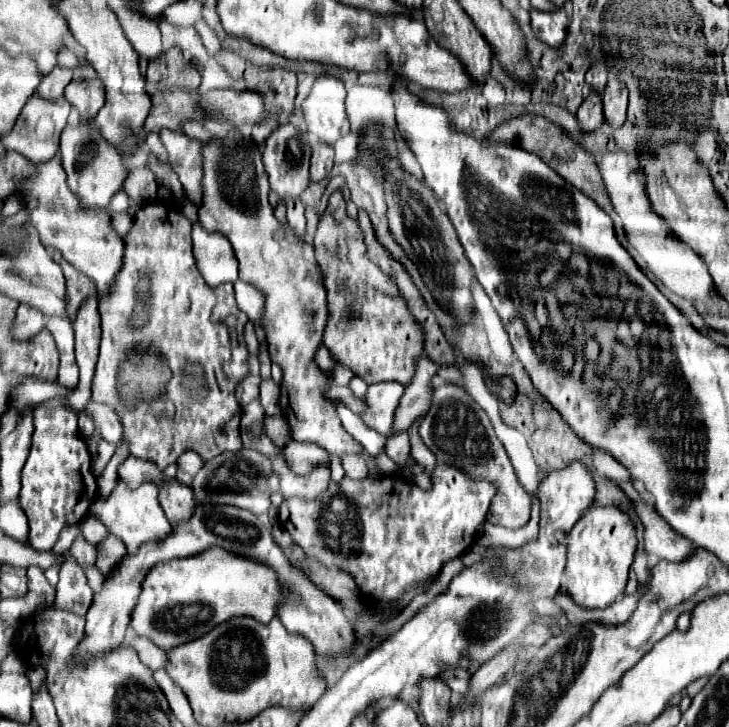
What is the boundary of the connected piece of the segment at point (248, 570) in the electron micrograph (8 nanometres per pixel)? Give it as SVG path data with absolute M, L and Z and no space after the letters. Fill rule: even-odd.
M207 549L193 557L157 563L149 571L131 617L131 627L137 635L169 651L233 617L253 617L267 625L283 603L289 603L289 593L283 591L277 573L269 565L225 549Z

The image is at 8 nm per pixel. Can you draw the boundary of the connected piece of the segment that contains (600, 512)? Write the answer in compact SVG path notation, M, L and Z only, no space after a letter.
M591 507L565 537L567 563L563 589L575 605L585 609L605 609L623 595L629 567L633 563L637 539L635 527L627 513L619 507Z

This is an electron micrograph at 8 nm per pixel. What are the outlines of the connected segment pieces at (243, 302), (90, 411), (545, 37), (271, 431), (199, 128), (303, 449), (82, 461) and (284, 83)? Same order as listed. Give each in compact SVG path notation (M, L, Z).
M237 281L235 283L235 293L237 293L237 305L241 307L243 313L247 313L249 321L257 327L265 327L263 325L263 305L265 305L265 295L261 293L261 289L257 289L255 285L249 285L245 281Z
M89 401L87 407L83 409L83 413L93 421L95 429L101 433L101 437L109 443L119 443L121 437L123 437L123 431L121 431L121 423L115 415L111 415L113 409L109 407L101 407L97 405L95 401Z
M563 9L543 13L543 11L531 11L531 29L537 35L539 41L547 43L549 47L557 49L563 45L567 31L569 31L569 19Z
M283 415L267 417L267 419L265 419L265 429L267 429L269 439L271 439L277 447L281 447L281 449L291 441L289 423L285 423L285 417L283 417Z
M186 121L181 127L182 132L190 138L197 139L203 143L208 143L215 139L214 134L209 132L202 123L196 121Z
M291 441L283 449L283 457L287 459L287 465L295 475L307 475L311 469L315 469L315 465L329 461L329 455L325 455L321 447L313 447L311 443L297 443L297 441Z
M63 399L41 403L33 411L33 441L21 471L19 493L19 505L29 521L28 543L33 549L51 551L63 527L77 525L87 515L97 490L91 466L92 458L78 432L77 413L65 409Z
M251 65L245 71L245 87L265 97L267 117L253 125L253 139L257 143L263 143L271 135L271 131L281 123L287 123L289 115L293 113L297 97L297 77L293 71L283 67L261 69Z

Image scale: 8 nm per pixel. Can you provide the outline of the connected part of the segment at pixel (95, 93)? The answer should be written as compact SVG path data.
M69 85L65 89L65 97L69 103L73 103L83 121L93 119L93 115L97 115L97 111L105 103L103 89L85 89L81 85Z

